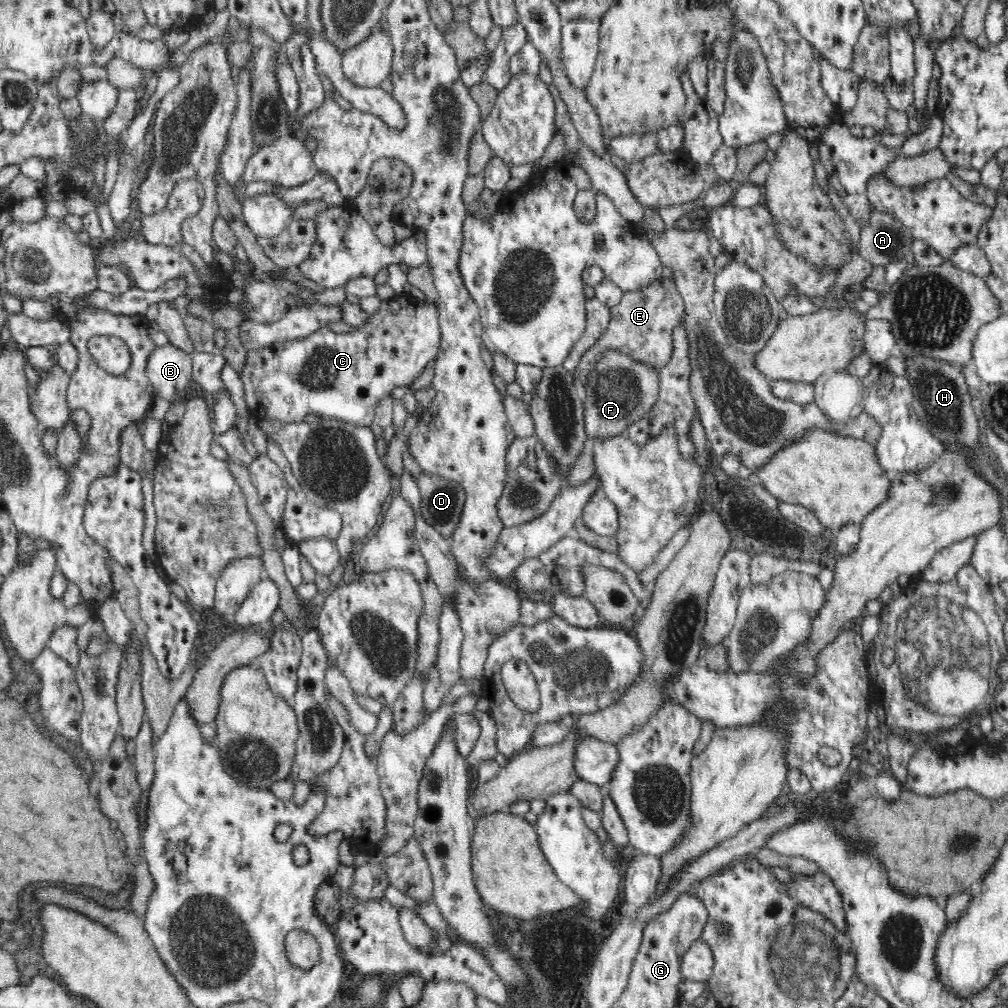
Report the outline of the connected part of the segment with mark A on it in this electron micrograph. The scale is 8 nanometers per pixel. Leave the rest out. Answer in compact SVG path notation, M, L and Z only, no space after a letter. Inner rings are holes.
M870 206L868 224L861 228L857 253L870 264L885 266L888 263L911 258L915 238L893 214L880 212Z

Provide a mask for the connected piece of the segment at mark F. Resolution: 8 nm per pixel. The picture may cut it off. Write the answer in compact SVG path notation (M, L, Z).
M606 350L596 370L590 370L584 386L584 420L589 442L625 436L626 426L639 422L658 400L660 372L652 366L639 365L619 350Z

